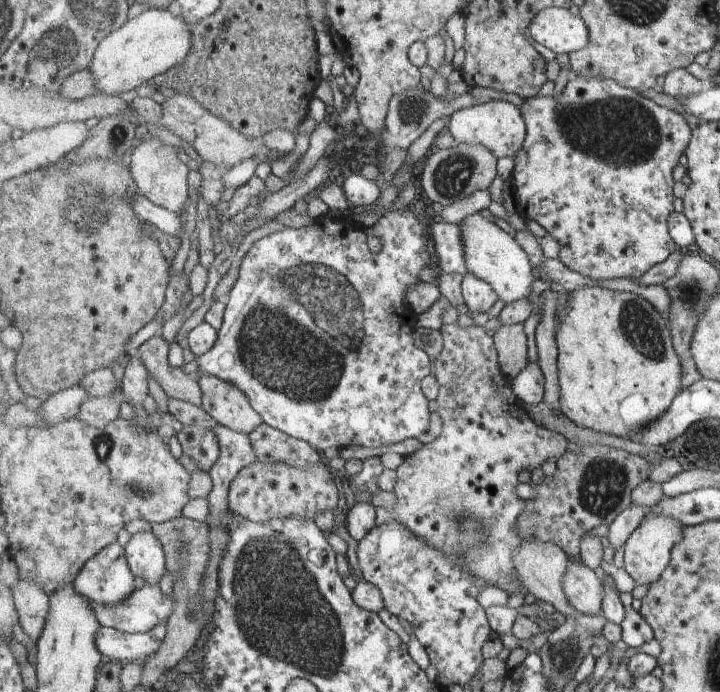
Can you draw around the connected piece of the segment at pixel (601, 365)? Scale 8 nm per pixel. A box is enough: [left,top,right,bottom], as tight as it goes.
[555,285,684,441]

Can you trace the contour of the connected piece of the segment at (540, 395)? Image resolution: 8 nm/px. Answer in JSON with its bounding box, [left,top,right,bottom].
[511,361,547,404]

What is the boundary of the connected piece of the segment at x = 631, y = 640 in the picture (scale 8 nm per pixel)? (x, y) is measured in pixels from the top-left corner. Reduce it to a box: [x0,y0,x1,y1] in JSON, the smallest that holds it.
[619,593,656,648]

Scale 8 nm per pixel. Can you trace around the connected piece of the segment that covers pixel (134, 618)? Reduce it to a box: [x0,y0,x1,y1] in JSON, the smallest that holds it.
[87,585,174,633]

